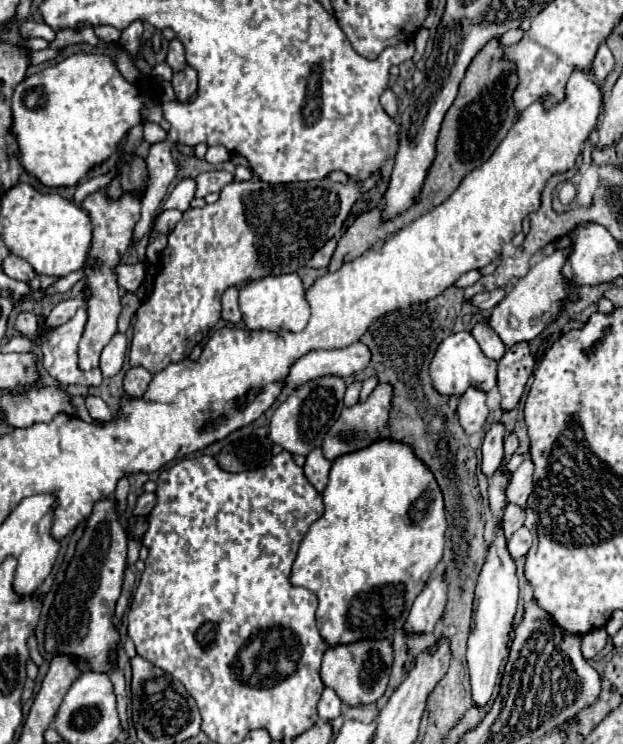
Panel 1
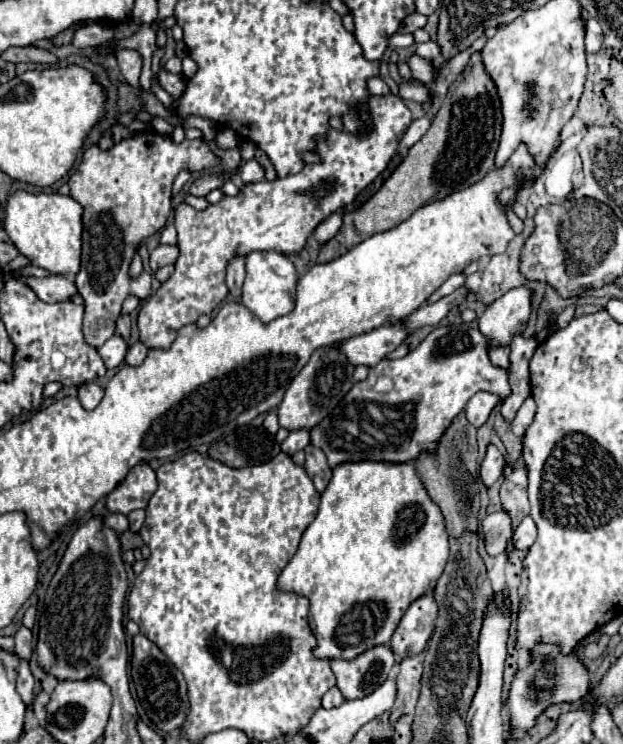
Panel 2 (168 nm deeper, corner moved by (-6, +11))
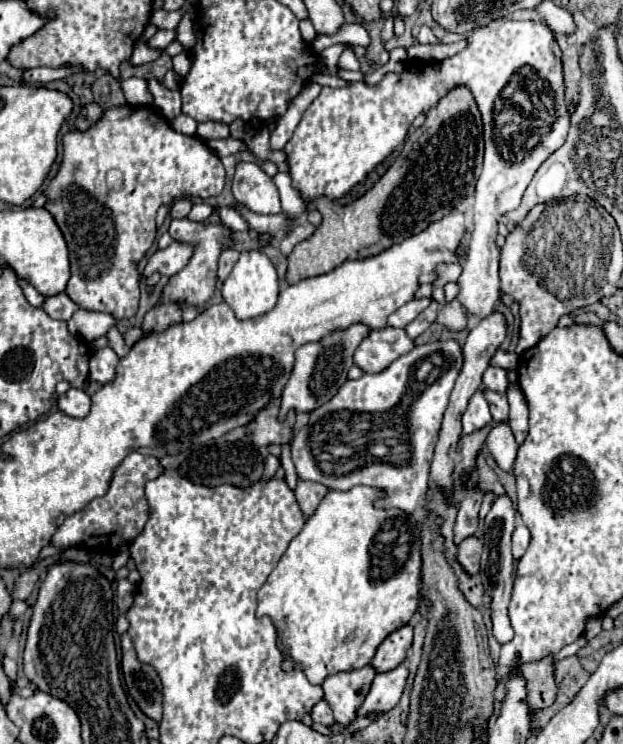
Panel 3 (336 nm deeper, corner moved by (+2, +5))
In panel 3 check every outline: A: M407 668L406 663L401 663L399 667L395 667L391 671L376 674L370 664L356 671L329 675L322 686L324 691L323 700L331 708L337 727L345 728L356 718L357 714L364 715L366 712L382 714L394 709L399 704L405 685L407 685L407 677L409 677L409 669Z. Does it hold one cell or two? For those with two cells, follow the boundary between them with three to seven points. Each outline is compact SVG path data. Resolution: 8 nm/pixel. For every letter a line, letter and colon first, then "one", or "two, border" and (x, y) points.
A: two, border (376, 674), (369, 684), (369, 690), (364, 700), (356, 710), (357, 713)

